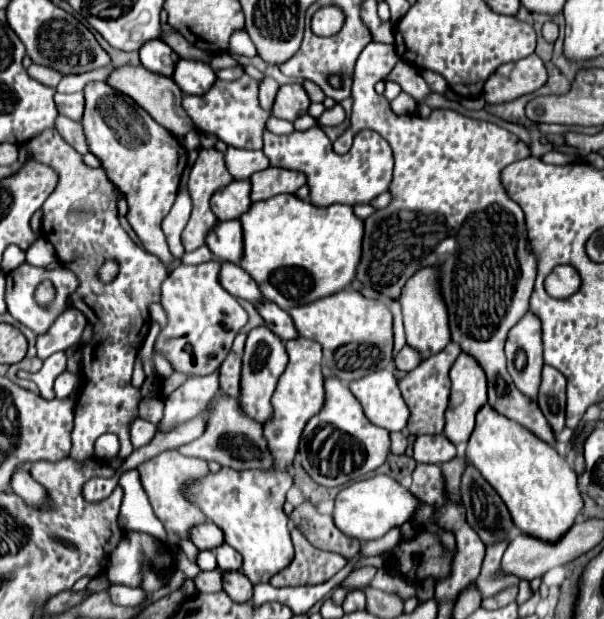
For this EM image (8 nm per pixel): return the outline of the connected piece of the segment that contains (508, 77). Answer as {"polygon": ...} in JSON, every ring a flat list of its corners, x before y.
{"polygon":[[530,54,518,62,510,62,500,66,484,86,484,98,488,104,500,104,508,100,516,100,524,94,532,94,542,88,548,80,544,62]]}

